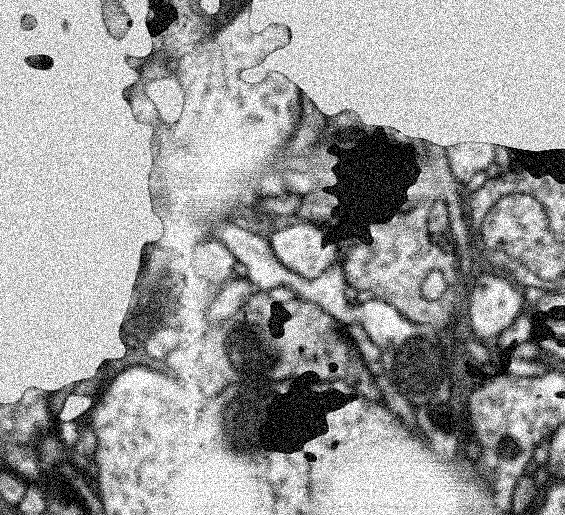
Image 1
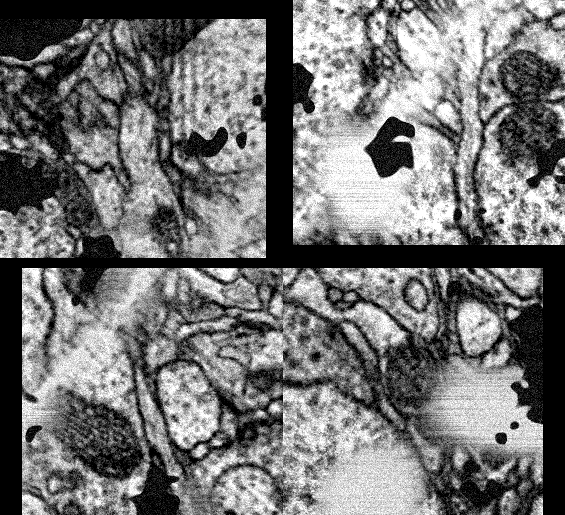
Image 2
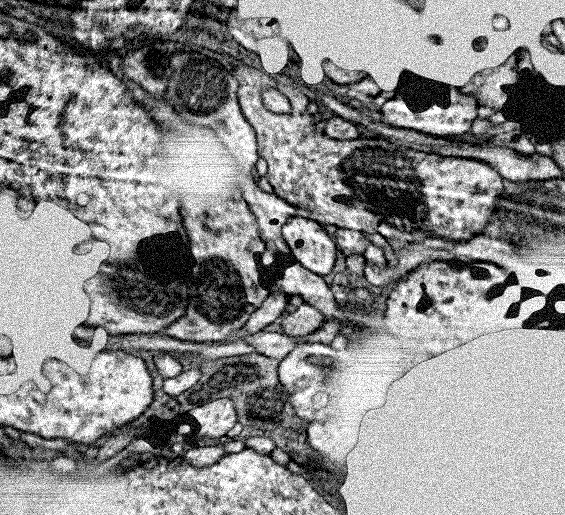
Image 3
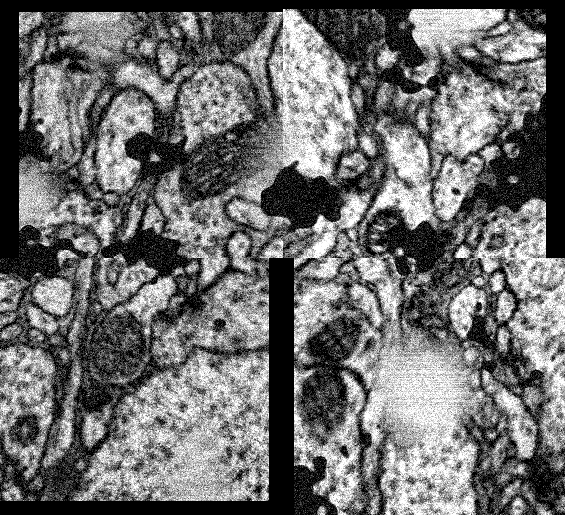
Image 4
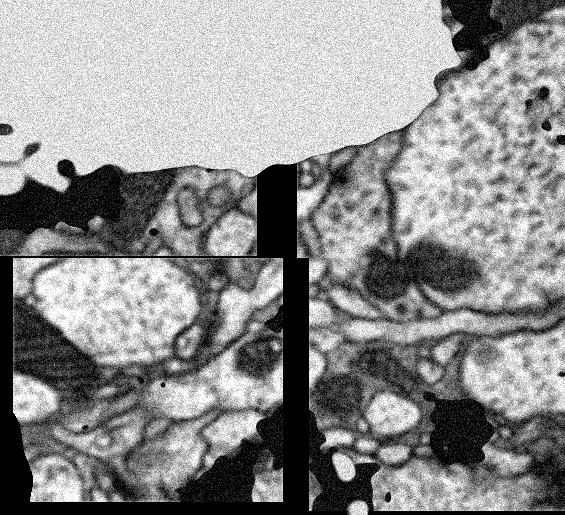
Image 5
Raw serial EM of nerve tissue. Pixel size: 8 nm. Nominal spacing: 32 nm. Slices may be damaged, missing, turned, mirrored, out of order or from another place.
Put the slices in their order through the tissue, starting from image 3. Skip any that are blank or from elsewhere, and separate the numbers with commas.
3, 1, 2, 5, 4

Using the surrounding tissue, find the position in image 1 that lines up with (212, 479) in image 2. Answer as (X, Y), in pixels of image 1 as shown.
(487, 210)

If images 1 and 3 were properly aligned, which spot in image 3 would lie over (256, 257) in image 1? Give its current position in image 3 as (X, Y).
(307, 286)

